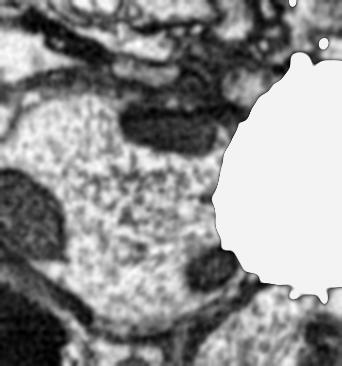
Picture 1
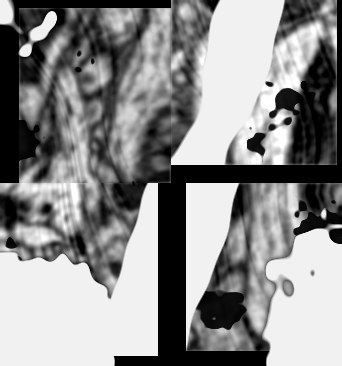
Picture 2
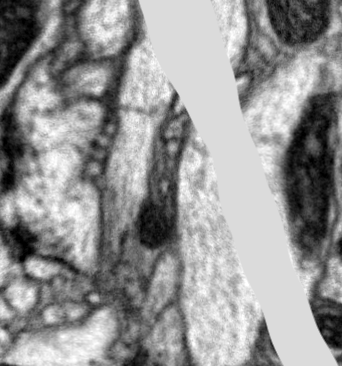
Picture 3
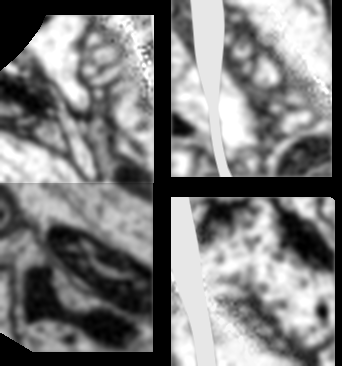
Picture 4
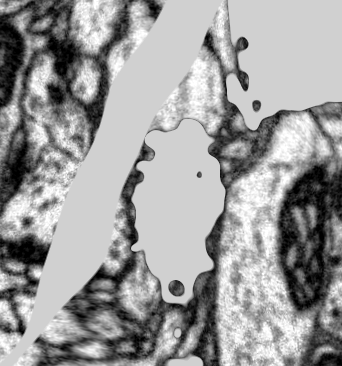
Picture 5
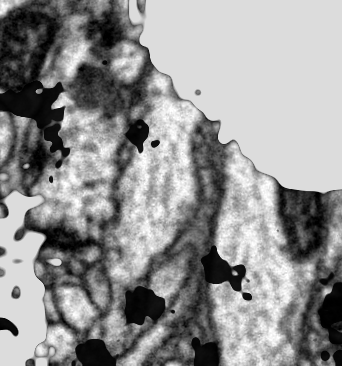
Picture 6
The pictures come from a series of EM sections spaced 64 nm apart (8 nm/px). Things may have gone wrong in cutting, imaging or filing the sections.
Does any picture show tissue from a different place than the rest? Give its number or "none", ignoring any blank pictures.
1

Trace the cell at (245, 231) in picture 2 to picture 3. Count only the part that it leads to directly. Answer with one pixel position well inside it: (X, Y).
(164, 287)

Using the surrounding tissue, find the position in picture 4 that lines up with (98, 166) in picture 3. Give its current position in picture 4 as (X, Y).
(247, 310)

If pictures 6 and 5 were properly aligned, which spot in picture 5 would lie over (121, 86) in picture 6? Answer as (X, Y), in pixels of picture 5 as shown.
(86, 106)

